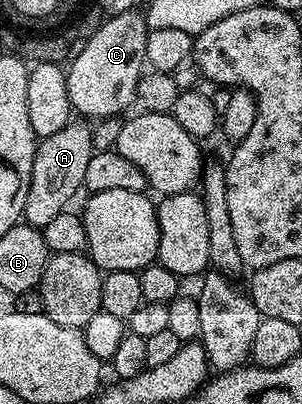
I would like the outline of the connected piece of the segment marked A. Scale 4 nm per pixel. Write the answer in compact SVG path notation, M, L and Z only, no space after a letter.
M66 130L44 137L38 143L37 157L33 159L33 169L29 175L29 193L25 199L24 223L32 228L45 229L47 222L55 214L70 207L69 199L81 188L85 175L89 172L89 159L93 156L93 136L89 132Z

